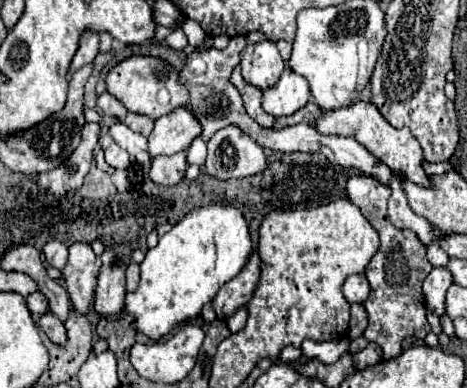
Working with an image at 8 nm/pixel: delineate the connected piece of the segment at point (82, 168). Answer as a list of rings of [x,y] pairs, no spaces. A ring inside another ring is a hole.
[[[86,123],[82,127],[82,139],[78,149],[74,149],[74,153],[60,167],[36,175],[36,185],[40,185],[56,197],[70,195],[72,191],[80,189],[84,175],[88,173],[92,164],[93,151],[98,143],[98,131],[98,123]]]

